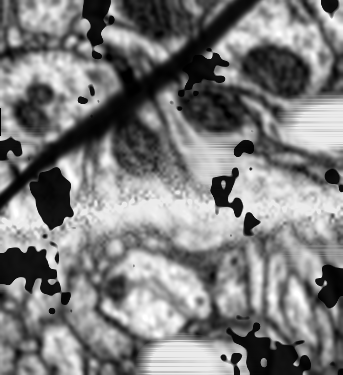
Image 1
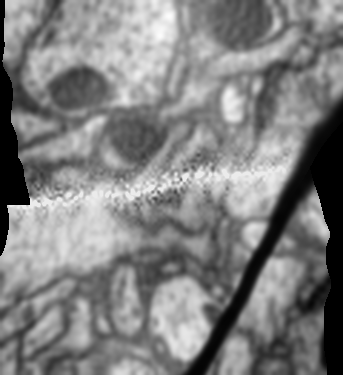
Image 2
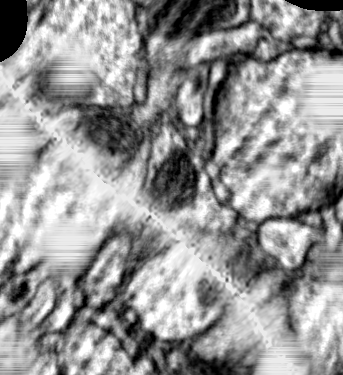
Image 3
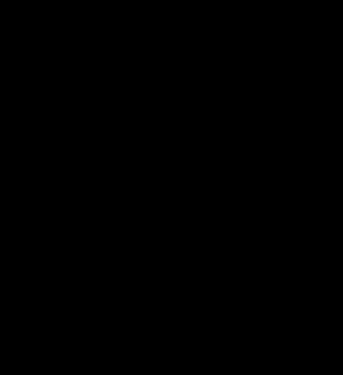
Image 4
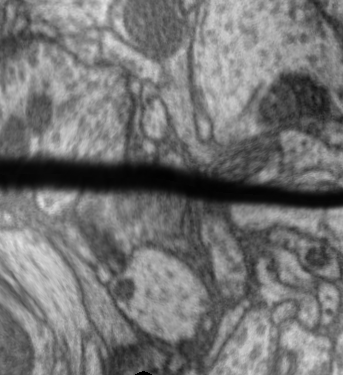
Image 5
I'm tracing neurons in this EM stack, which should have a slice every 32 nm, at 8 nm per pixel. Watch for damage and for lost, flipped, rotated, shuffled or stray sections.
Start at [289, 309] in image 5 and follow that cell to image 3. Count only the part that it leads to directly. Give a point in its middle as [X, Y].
[50, 341]

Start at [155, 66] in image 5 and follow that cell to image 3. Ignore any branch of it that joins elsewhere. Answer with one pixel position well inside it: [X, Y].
[220, 44]

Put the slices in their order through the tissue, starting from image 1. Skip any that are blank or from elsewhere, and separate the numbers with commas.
1, 2, 3, 5

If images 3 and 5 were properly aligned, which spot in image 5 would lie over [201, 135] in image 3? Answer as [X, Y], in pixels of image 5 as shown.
[139, 144]

